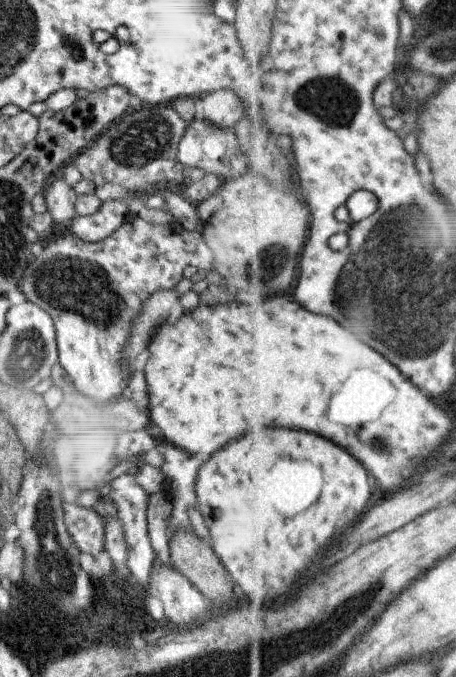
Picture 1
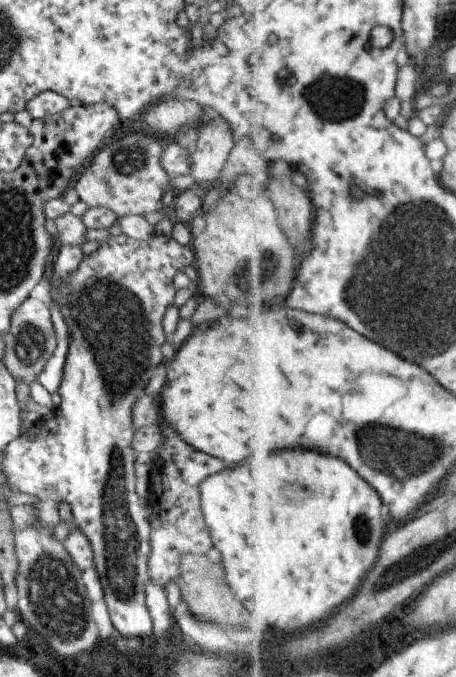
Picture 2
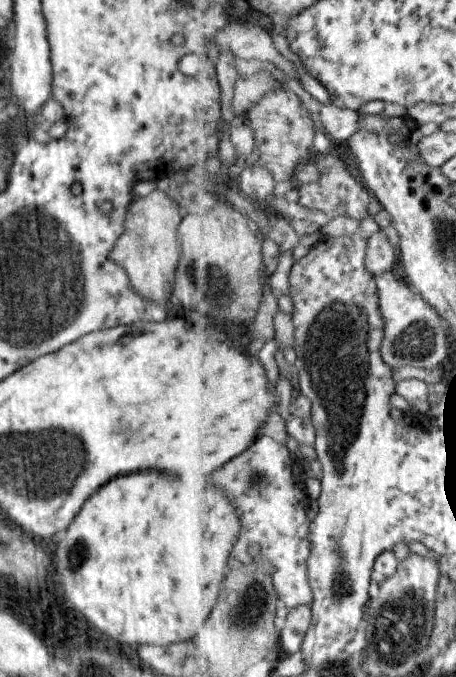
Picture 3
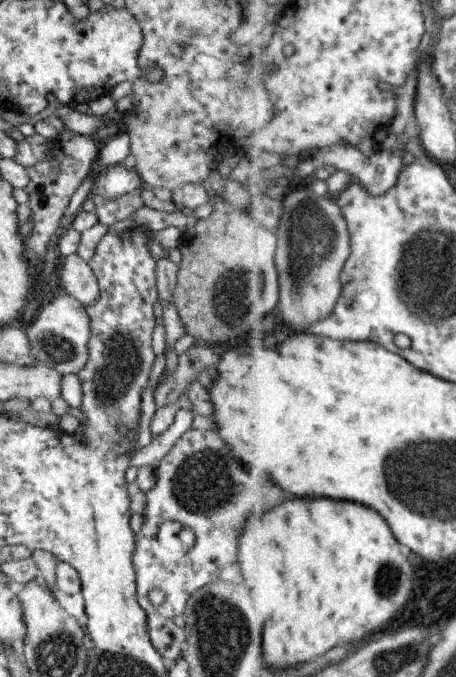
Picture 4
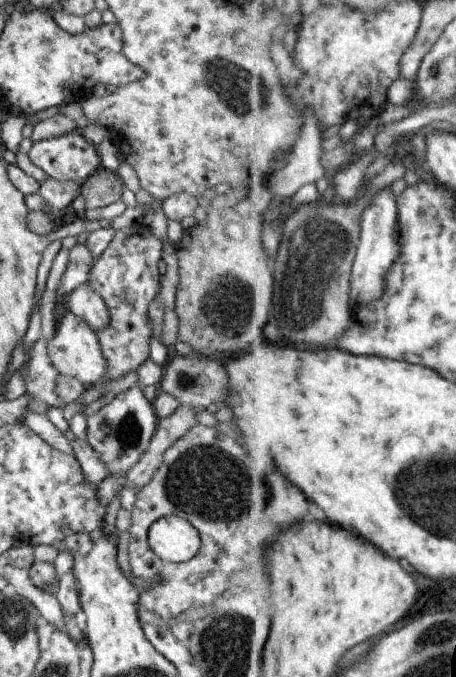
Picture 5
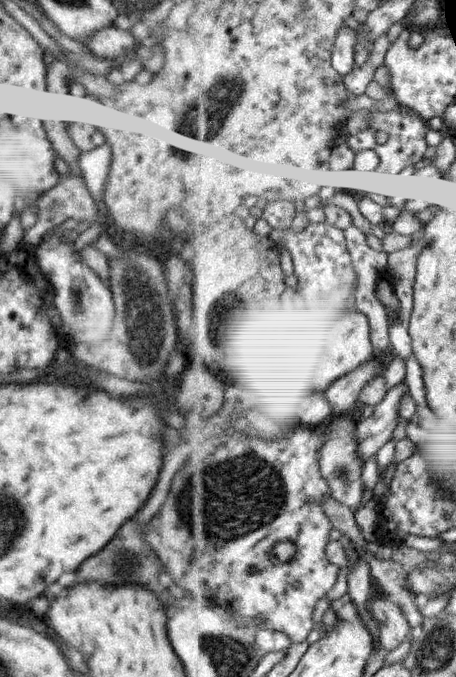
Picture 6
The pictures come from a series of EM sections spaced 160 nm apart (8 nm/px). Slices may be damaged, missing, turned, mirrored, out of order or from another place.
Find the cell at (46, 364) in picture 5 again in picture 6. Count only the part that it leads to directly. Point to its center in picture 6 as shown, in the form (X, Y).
(375, 432)

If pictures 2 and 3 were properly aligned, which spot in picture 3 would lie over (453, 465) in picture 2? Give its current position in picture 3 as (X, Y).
(2, 465)

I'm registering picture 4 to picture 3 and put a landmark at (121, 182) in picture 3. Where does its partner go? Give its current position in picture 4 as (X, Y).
(334, 182)

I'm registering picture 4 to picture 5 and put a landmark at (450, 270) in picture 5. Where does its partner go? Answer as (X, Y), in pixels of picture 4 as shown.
(450, 270)

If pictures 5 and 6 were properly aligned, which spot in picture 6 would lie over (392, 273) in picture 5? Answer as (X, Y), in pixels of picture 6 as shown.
(61, 284)

